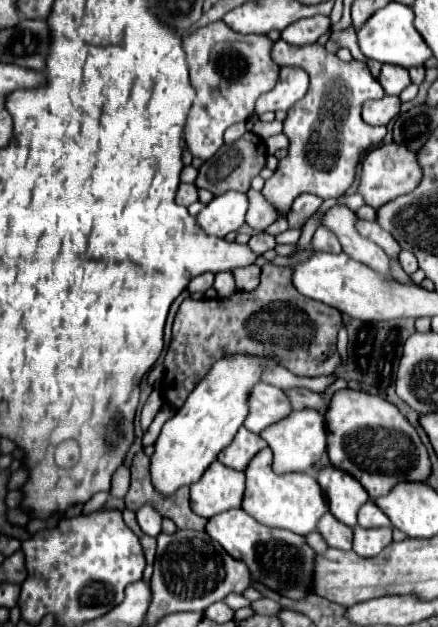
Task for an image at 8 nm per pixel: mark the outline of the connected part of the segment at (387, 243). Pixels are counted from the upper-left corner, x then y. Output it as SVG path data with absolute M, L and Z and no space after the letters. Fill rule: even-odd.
M357 220L357 230L359 230L359 234L363 234L365 238L369 238L369 240L375 242L377 246L381 246L389 258L393 258L393 256L397 256L397 254L401 252L401 246L395 242L395 238L393 238L389 232L385 232L377 222Z

